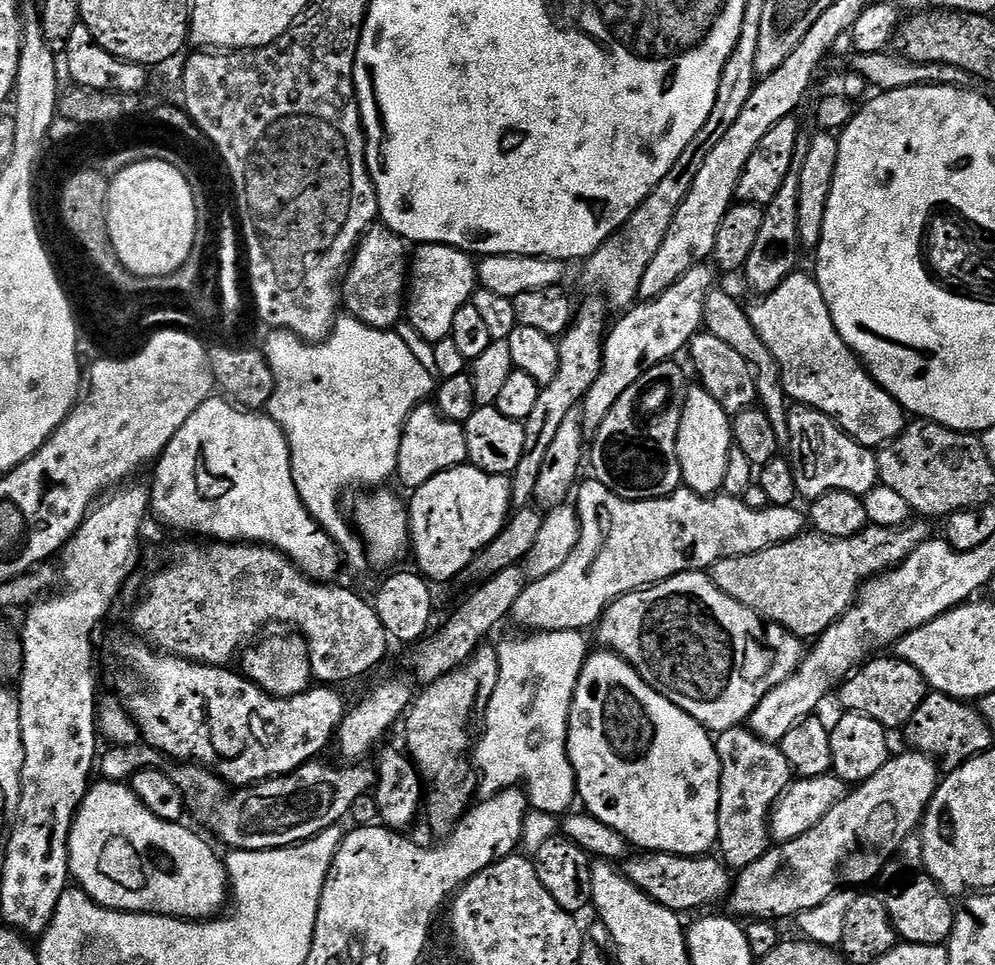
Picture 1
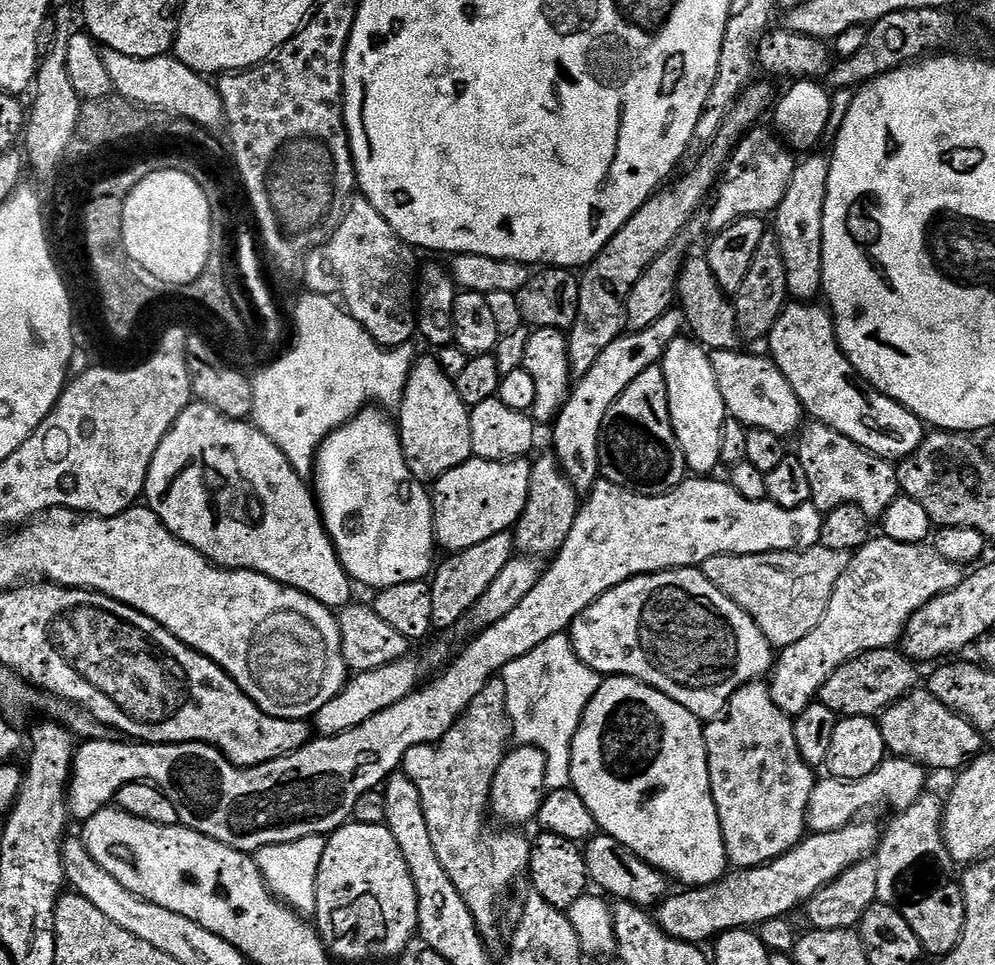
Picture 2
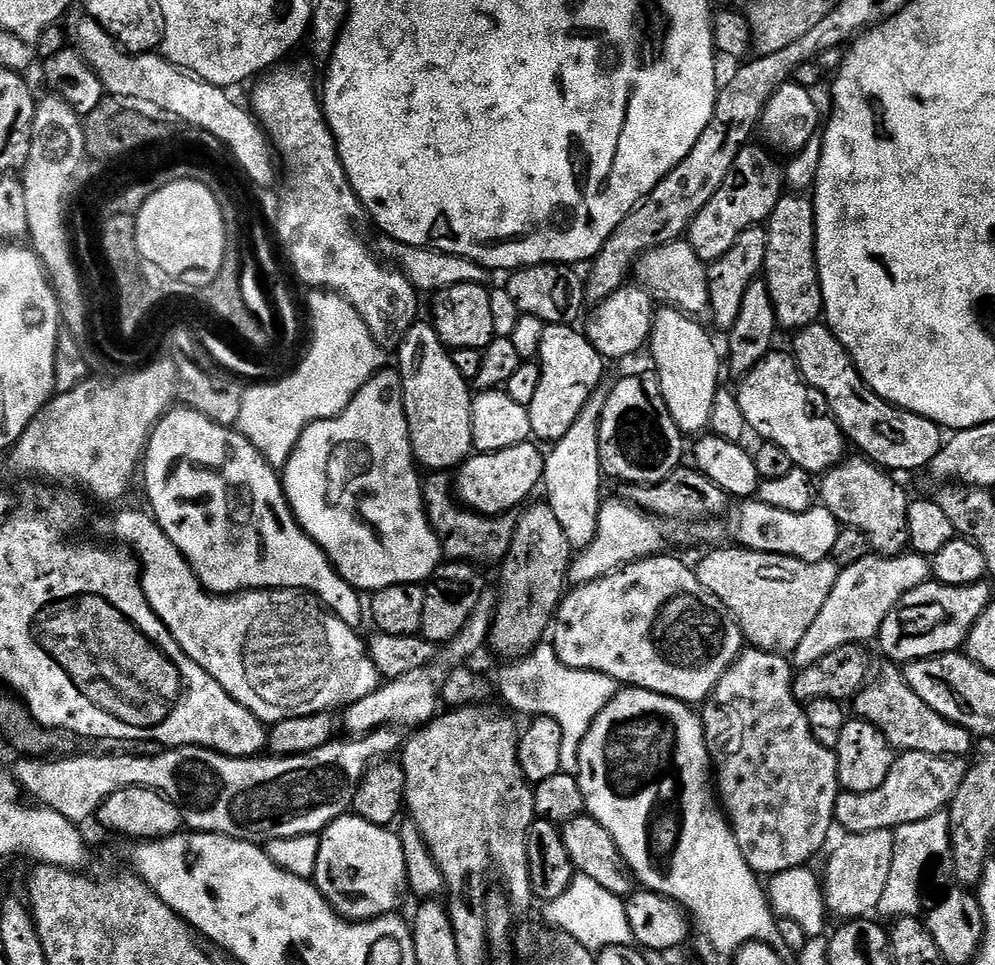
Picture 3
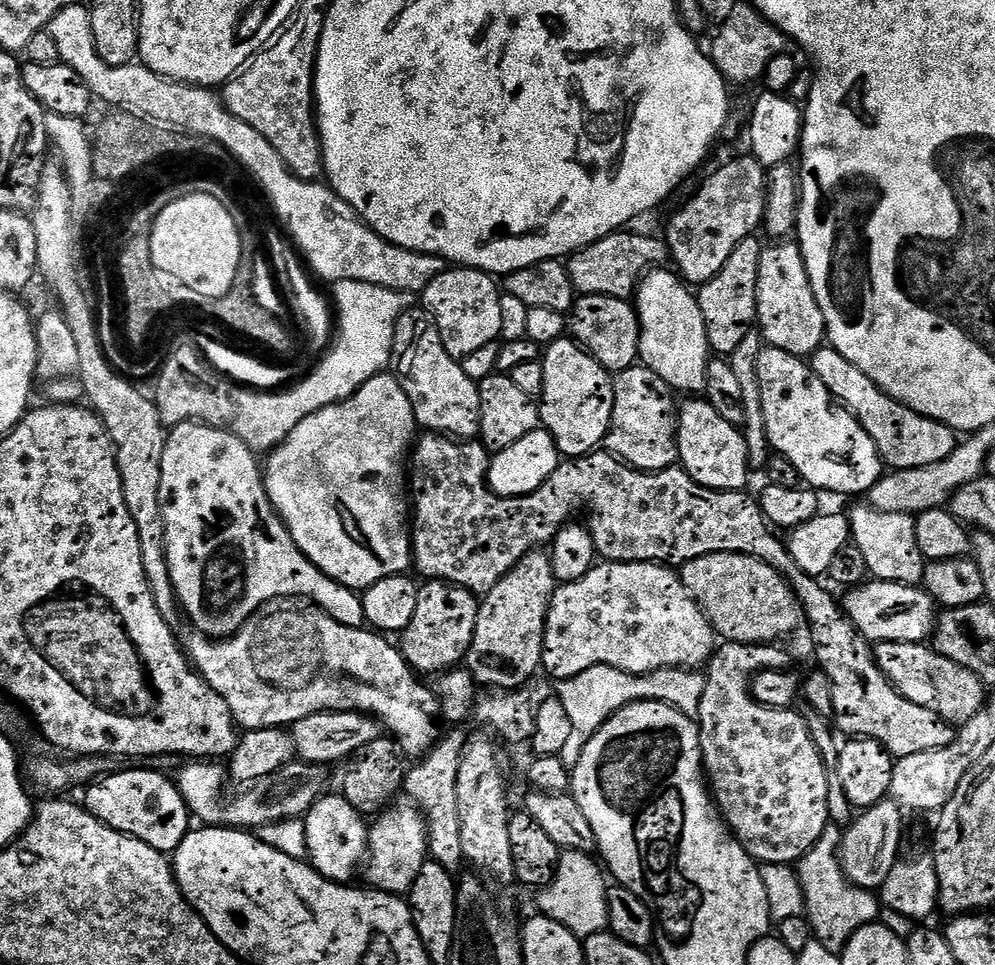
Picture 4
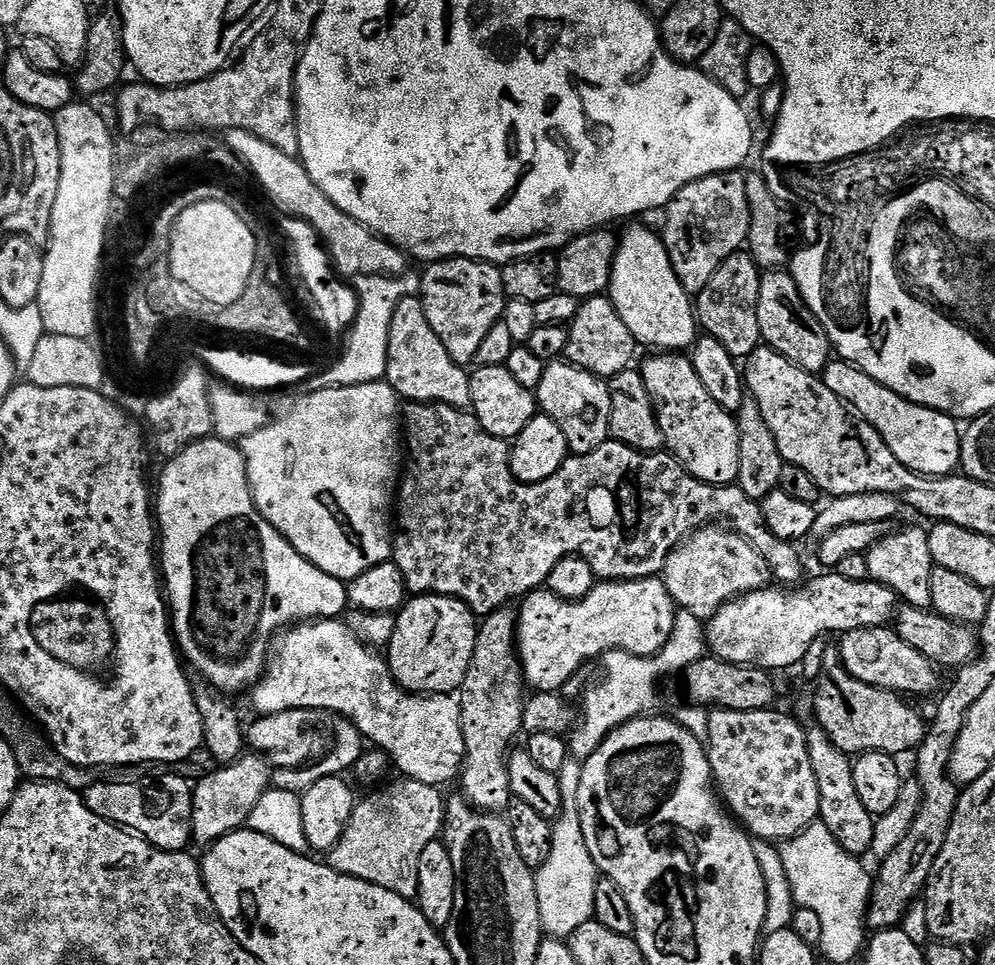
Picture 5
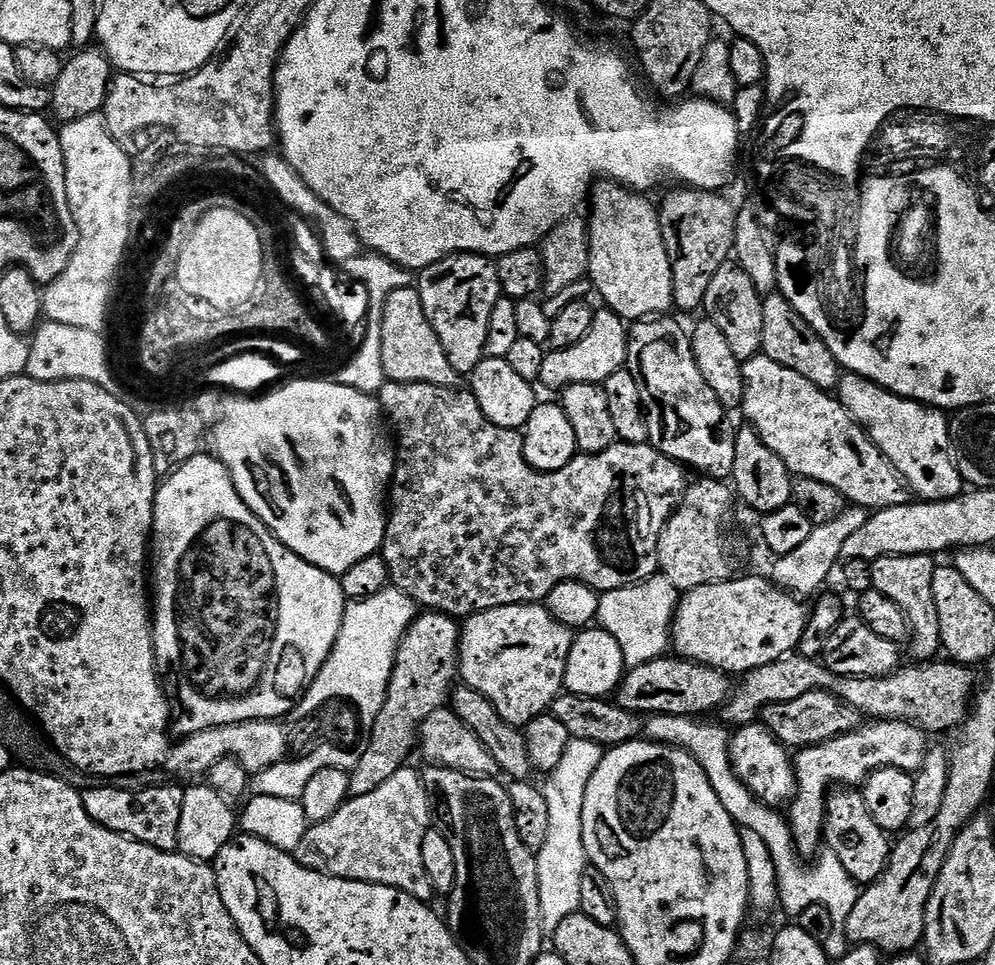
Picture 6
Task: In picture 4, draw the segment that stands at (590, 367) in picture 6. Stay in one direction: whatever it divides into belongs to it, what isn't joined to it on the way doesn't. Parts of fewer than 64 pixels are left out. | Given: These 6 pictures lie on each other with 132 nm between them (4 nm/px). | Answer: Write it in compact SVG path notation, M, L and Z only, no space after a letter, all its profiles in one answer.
M580 296L570 313L570 336L606 371L619 374L637 363L640 355L640 320L628 300L613 296Z

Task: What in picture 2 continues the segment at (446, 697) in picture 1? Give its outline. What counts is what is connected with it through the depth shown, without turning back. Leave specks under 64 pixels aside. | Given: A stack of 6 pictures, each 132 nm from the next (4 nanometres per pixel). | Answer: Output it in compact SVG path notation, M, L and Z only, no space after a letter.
M493 682L486 686L486 690L482 690L482 694L478 694L478 698L474 698L474 702L464 711L462 718L452 727L449 732L440 739L436 744L423 744L422 746L414 746L414 750L410 750L406 754L402 765L402 772L410 778L410 782L414 782L414 786L418 790L418 794L422 794L422 810L426 814L427 833L433 841L434 850L437 851L438 862L446 870L446 874L450 874L450 882L458 889L458 894L462 895L462 900L466 902L466 906L470 908L470 912L474 916L475 924L479 929L480 935L484 938L485 943L494 944L500 932L498 924L500 922L500 914L498 912L498 904L501 902L504 892L520 877L524 878L528 870L528 859L532 853L532 845L529 837L524 837L520 830L510 828L497 828L492 832L486 831L486 818L490 812L490 797L492 795L492 783L494 782L494 774L498 770L498 766L502 762L505 752L510 748L510 725L508 723L508 707L506 706L506 690L503 683Z

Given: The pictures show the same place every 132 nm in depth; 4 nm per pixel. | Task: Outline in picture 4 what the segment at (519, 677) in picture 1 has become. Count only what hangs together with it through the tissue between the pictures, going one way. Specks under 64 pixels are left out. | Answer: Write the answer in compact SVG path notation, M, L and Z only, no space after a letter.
M594 666L569 680L559 681L558 698L566 706L566 715L570 717L570 739L560 751L560 761L573 769L582 758L582 750L590 738L612 715L639 700L657 700L677 708L682 714L696 718L700 715L705 673L686 668L659 668L657 672L647 672L641 676L630 674L626 670L614 670L614 666Z

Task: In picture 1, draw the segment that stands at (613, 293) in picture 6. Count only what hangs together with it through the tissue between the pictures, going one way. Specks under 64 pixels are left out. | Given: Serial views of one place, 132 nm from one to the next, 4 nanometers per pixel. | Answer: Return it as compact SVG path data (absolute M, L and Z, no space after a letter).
M703 386L689 387L684 398L684 409L678 426L678 462L682 470L683 487L700 496L715 496L726 482L726 462L730 458L732 422L730 414L714 402Z

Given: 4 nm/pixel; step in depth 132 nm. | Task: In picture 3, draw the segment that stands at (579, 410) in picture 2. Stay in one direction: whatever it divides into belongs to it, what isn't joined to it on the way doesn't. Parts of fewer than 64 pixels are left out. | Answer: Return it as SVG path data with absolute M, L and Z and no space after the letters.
M598 390L586 402L582 414L578 414L578 422L570 426L570 431L547 449L544 457L543 491L548 491L546 502L554 510L562 525L562 534L566 534L568 547L573 550L583 550L594 542L594 534L598 530L600 517L600 415L606 406L607 391Z

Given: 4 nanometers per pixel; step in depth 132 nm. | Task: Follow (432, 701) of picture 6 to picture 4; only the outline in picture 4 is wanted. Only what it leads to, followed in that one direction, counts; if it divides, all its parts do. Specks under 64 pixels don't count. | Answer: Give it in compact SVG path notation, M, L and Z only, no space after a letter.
M430 580L420 584L417 609L413 621L400 634L400 649L409 667L417 673L430 676L437 675L461 665L468 655L470 642L473 641L474 625L477 622L479 599L456 584L447 584L444 580Z

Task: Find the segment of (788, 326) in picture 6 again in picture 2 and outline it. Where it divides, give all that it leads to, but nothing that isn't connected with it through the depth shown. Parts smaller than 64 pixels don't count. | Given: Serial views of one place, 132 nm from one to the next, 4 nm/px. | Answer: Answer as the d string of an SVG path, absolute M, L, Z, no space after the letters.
M808 154L797 163L794 178L786 186L786 198L776 207L774 235L786 264L788 295L796 302L812 302L821 295L822 282L822 222L826 206L826 190L830 182L831 159L827 155Z

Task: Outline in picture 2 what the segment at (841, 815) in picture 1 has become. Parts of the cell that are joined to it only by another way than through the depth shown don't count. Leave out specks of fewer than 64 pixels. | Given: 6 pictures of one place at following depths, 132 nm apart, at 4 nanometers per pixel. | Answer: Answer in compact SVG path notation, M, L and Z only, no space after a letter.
M864 823L848 824L842 830L833 832L805 835L800 844L794 846L794 850L782 854L776 860L771 860L769 864L763 864L757 868L737 868L729 871L722 879L714 881L713 884L702 884L691 890L680 890L684 892L678 893L677 896L676 893L669 894L654 909L656 924L667 936L672 936L675 940L681 940L687 944L700 946L705 943L703 940L715 941L717 938L723 937L725 932L752 930L762 922L770 922L770 918L787 917L792 914L788 912L794 911L799 904L800 907L807 905L811 896L832 884L843 872L850 870L850 866L869 859L875 853L882 835L881 829Z

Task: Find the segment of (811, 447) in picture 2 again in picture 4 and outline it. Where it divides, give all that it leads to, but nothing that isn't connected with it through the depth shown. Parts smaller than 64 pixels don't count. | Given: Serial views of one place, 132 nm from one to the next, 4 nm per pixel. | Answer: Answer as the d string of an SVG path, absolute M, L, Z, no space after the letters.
M861 502L847 513L848 525L852 528L851 543L862 550L866 557L869 573L876 580L885 580L891 584L923 585L924 565L922 550L918 550L916 516L910 512L883 512Z

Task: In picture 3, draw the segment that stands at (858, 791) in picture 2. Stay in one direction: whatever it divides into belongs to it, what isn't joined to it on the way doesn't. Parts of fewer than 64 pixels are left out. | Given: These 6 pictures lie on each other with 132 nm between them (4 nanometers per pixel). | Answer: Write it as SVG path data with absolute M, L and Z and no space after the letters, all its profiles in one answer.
M905 752L897 755L892 764L890 774L886 774L886 782L878 786L878 790L870 790L866 794L841 791L836 800L835 823L840 824L848 834L866 834L870 830L894 830L906 822L922 822L922 818L930 818L930 814L945 811L956 797L956 792L962 786L964 775L969 765L963 759L955 756L935 756L921 752Z

